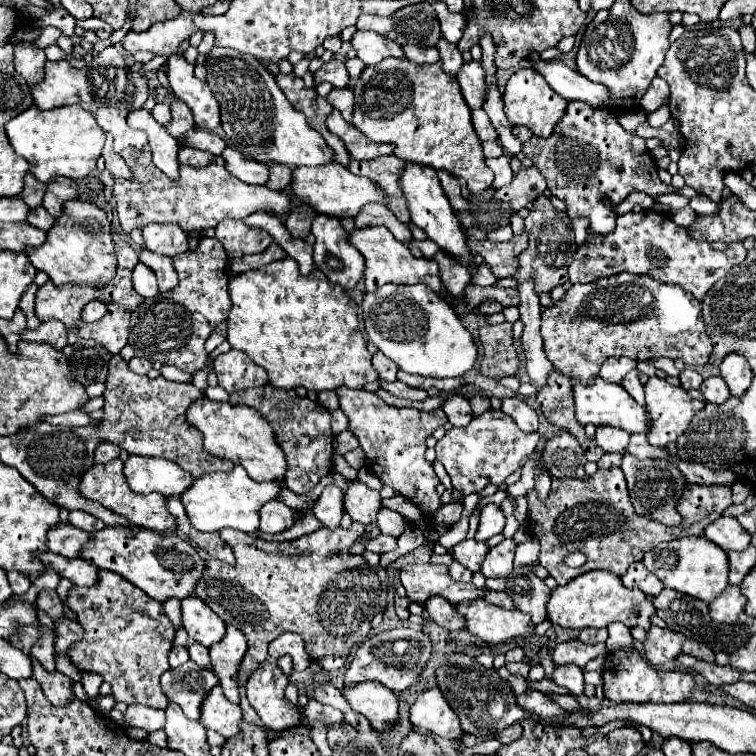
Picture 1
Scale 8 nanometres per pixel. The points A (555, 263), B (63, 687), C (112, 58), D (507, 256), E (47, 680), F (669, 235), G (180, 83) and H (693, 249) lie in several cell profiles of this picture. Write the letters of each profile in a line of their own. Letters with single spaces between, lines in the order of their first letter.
A
B E
C
D
F H
G

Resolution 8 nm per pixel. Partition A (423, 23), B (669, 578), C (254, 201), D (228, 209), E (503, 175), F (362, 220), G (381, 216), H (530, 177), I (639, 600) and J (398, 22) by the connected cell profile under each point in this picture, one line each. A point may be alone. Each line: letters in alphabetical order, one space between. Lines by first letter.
A J
B
C D
E
F G
H
I

